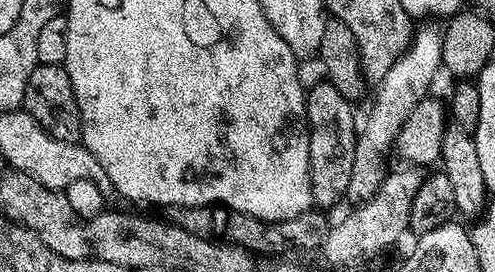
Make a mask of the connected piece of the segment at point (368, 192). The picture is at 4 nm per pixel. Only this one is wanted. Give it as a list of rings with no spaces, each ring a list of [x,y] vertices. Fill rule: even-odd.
[[[424,22],[424,24],[415,29],[412,34],[412,40],[408,44],[406,51],[394,62],[394,66],[390,66],[390,70],[386,70],[386,74],[375,85],[376,97],[372,100],[372,109],[368,112],[368,121],[363,121],[362,127],[359,129],[356,137],[356,149],[354,150],[354,170],[350,170],[350,186],[348,187],[347,199],[352,202],[363,202],[369,200],[370,197],[378,190],[378,186],[382,186],[386,175],[386,167],[384,168],[384,155],[393,149],[396,142],[396,136],[400,133],[400,128],[406,122],[406,118],[410,118],[410,113],[414,110],[414,106],[418,106],[418,102],[422,102],[429,95],[428,87],[432,84],[432,79],[436,76],[436,71],[441,71],[442,65],[442,32],[439,27],[435,28],[435,23]]]

